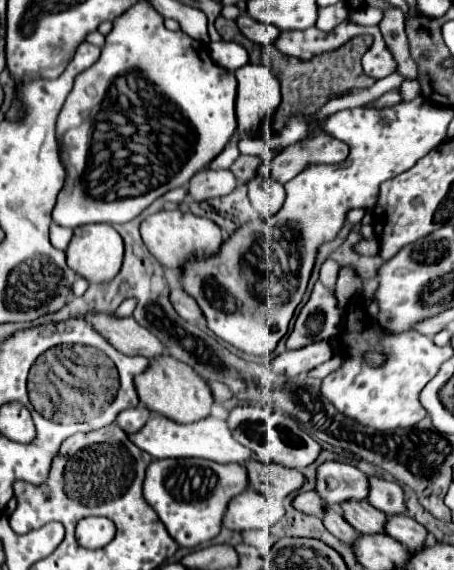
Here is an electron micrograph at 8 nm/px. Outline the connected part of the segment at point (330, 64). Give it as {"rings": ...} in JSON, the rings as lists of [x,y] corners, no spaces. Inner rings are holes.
{"rings":[[[220,16],[216,20],[216,30],[220,32],[222,40],[236,40],[240,42],[248,54],[250,54],[250,62],[258,62],[264,64],[272,70],[272,74],[280,80],[282,84],[282,100],[292,100],[292,114],[316,114],[316,110],[320,110],[326,102],[330,94],[338,94],[344,90],[352,90],[352,88],[370,88],[376,84],[376,78],[364,74],[360,58],[362,54],[372,46],[372,38],[370,36],[356,36],[352,40],[348,40],[344,46],[332,50],[332,52],[324,52],[312,60],[298,60],[294,56],[282,56],[274,46],[260,46],[250,42],[240,30],[236,20],[228,20],[224,16]]]}

